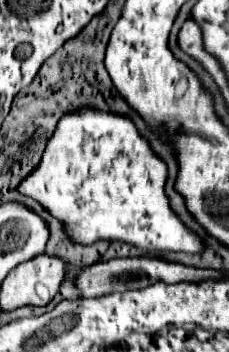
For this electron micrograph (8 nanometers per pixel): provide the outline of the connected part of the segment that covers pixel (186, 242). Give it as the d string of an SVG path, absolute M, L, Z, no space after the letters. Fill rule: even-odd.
M82 105L60 117L38 167L24 177L16 189L38 201L52 217L56 217L72 245L88 247L98 241L120 241L150 255L164 251L202 253L206 249L206 241L186 227L170 207L170 199L164 193L167 173L166 163L154 153L150 141L136 131L136 125L128 115Z

